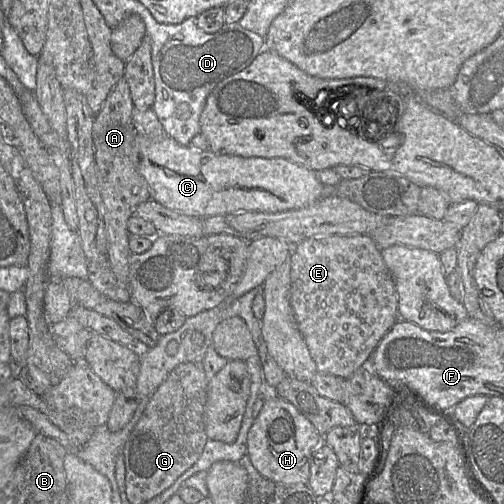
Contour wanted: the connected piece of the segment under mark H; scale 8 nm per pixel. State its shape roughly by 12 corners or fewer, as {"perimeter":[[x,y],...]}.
{"perimeter":[[264,380],[247,437],[263,477],[308,484],[322,437]]}

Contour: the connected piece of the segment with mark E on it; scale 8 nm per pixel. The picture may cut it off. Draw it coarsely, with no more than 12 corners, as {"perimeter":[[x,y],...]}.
{"perimeter":[[369,235],[293,246],[317,371],[350,378],[396,323]]}

